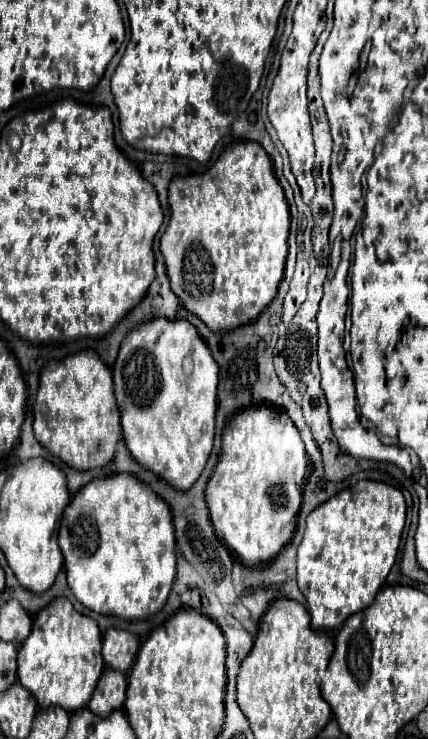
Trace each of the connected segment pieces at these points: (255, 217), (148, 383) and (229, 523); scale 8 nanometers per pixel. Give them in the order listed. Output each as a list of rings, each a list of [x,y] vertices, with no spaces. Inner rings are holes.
[[[240,141],[232,147],[228,147],[218,161],[214,163],[214,167],[202,175],[202,183],[200,187],[196,185],[200,179],[198,177],[176,177],[170,183],[170,223],[160,239],[160,251],[166,259],[166,271],[170,277],[170,287],[172,291],[178,295],[178,299],[182,301],[182,305],[194,313],[196,317],[200,317],[204,321],[204,325],[212,331],[232,331],[240,325],[248,325],[252,321],[256,321],[260,317],[260,313],[274,301],[276,293],[278,293],[278,285],[284,277],[284,263],[288,257],[288,229],[290,229],[290,211],[288,211],[288,203],[282,191],[282,185],[276,179],[274,167],[272,167],[272,159],[264,153],[264,147],[256,141]]]
[[[152,319],[144,325],[134,327],[122,341],[118,359],[112,367],[114,393],[120,407],[120,421],[124,441],[132,457],[154,475],[164,479],[174,489],[188,489],[200,477],[214,441],[214,419],[216,419],[216,387],[218,371],[208,345],[200,341],[200,335],[188,321]]]
[[[252,407],[236,413],[226,425],[222,435],[220,461],[208,481],[206,501],[210,519],[220,541],[232,551],[238,563],[246,567],[258,567],[270,563],[282,547],[292,539],[296,529],[296,517],[302,505],[302,485],[308,473],[308,457],[304,443],[290,417],[276,407]]]

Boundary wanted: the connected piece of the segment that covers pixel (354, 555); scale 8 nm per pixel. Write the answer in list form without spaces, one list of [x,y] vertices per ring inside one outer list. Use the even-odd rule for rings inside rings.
[[[360,481],[354,487],[348,487],[338,495],[330,497],[308,515],[304,539],[298,547],[298,587],[308,601],[312,629],[336,631],[350,615],[372,605],[376,593],[382,589],[396,561],[404,521],[406,521],[404,495],[396,487],[378,481]]]

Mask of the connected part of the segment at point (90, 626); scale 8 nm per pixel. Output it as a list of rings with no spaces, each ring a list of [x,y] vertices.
[[[56,599],[54,603],[50,603],[46,609],[42,609],[32,625],[32,633],[28,635],[28,639],[20,645],[18,651],[18,681],[20,685],[24,685],[24,689],[28,689],[38,705],[42,709],[50,707],[50,705],[60,705],[66,711],[78,711],[82,707],[88,705],[96,683],[104,671],[104,661],[102,661],[102,639],[100,639],[100,629],[98,623],[92,617],[80,615],[72,603],[68,599]]]

